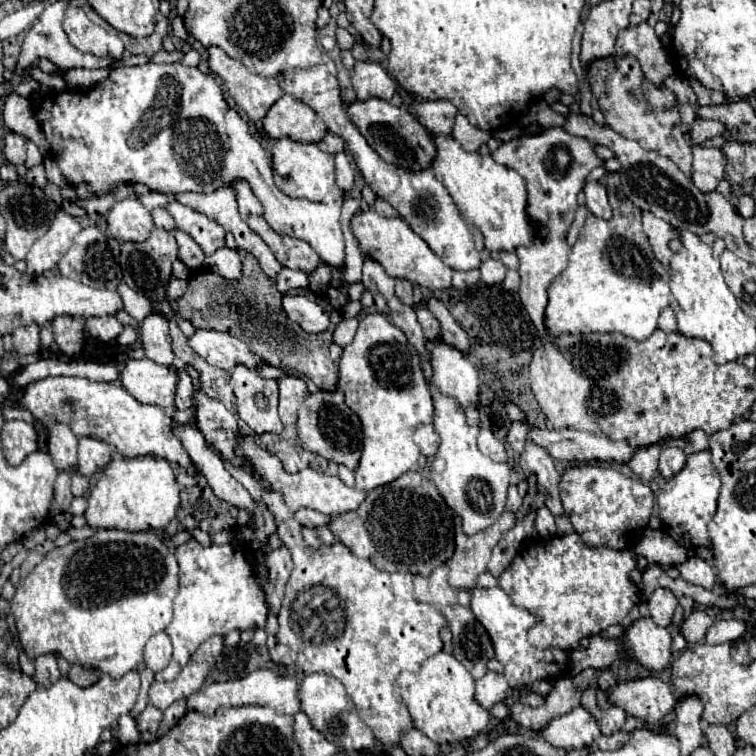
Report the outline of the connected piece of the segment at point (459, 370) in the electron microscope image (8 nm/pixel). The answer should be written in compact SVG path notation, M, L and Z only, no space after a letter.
M428 342L434 368L434 384L440 392L458 400L462 408L468 404L478 404L480 382L478 370L468 358L464 358L456 348L440 342Z

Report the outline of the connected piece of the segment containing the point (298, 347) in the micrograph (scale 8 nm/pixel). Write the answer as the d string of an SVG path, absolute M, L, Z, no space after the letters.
M242 252L242 260L244 260L244 276L240 280L224 280L222 276L216 276L212 272L198 272L196 276L192 276L188 280L188 290L186 294L178 300L178 312L182 318L190 320L196 328L212 328L212 330L220 330L220 332L228 332L230 336L236 336L240 340L244 340L252 352L256 352L256 356L270 366L282 368L288 374L298 374L302 378L310 378L320 390L336 390L338 384L338 368L336 364L330 360L330 352L328 346L332 342L332 332L334 326L340 322L340 312L338 310L328 310L330 314L330 328L318 334L306 334L296 322L290 322L284 308L282 308L282 292L276 290L276 284L272 280L268 280L268 276L264 276L258 260L250 254L250 252Z

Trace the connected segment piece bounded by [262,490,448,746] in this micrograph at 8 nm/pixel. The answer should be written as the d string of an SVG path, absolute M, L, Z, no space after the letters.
M264 490L262 500L268 504L268 508L272 508L278 524L278 536L290 550L294 562L292 576L286 584L286 594L278 614L278 644L286 644L298 652L296 664L304 674L324 672L336 676L346 686L346 692L354 702L358 716L376 734L376 738L386 746L396 746L400 742L400 732L412 728L408 710L404 708L404 704L400 704L400 694L396 692L396 676L404 668L416 672L416 668L420 668L420 664L428 656L434 656L442 650L440 628L448 626L448 622L432 606L414 600L414 576L410 572L382 572L370 560L356 558L342 542L312 550L304 544L300 536L300 524L294 520L282 496L278 492Z

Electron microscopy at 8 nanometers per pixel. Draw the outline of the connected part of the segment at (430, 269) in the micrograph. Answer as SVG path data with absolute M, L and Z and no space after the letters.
M362 210L352 216L350 230L362 256L378 262L388 276L406 278L412 284L428 286L430 290L448 290L452 286L452 268L448 268L404 220L384 218L374 210Z

